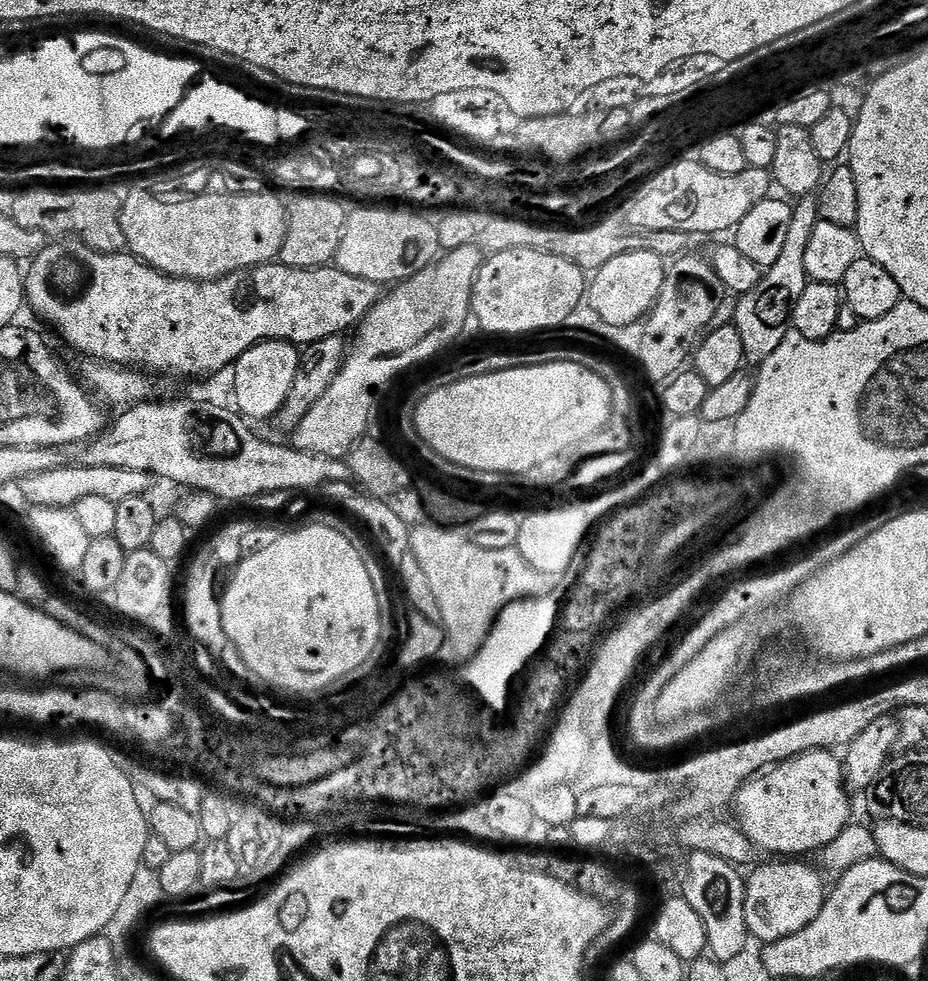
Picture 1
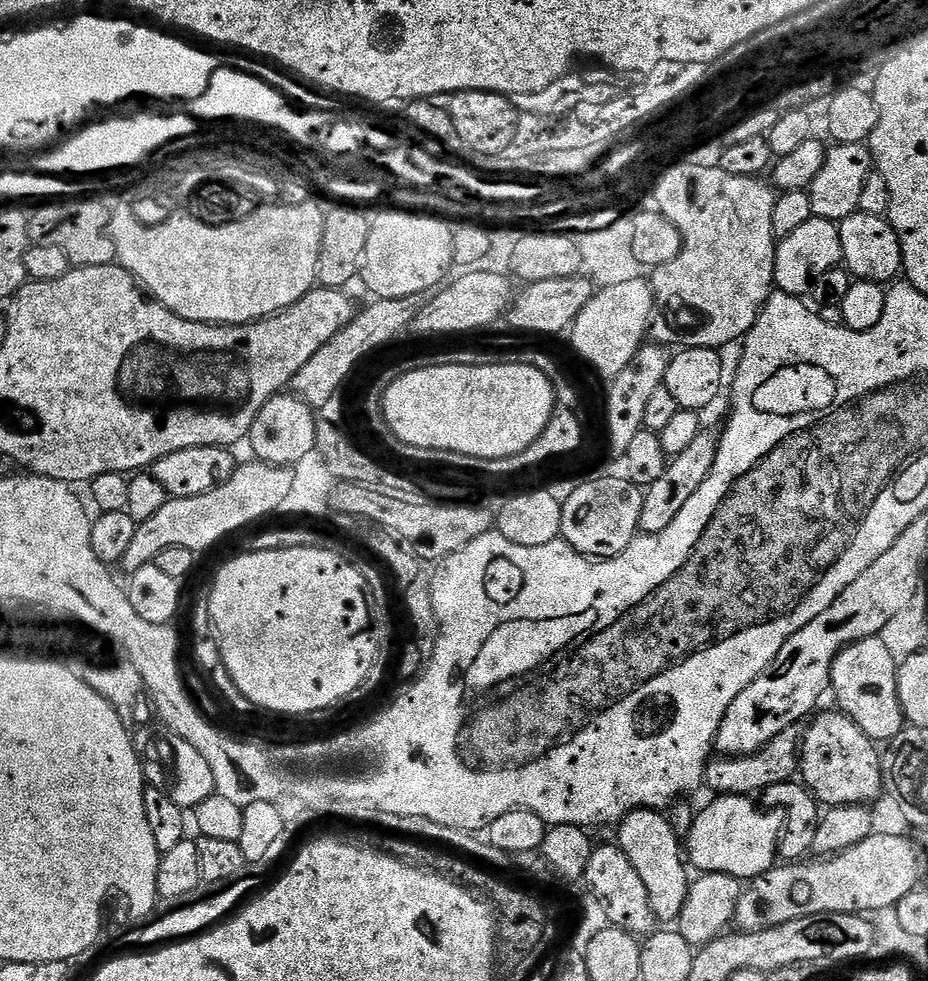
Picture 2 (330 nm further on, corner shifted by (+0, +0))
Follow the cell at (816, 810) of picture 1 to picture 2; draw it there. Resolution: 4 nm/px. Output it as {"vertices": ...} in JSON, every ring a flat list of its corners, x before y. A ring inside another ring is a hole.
{"vertices":[[717,795,704,809,695,813,693,828,686,837,686,860,697,873,717,872,730,874,742,882,757,880,777,863,780,838,784,834,784,814,779,810,769,810,761,806,751,796]]}

